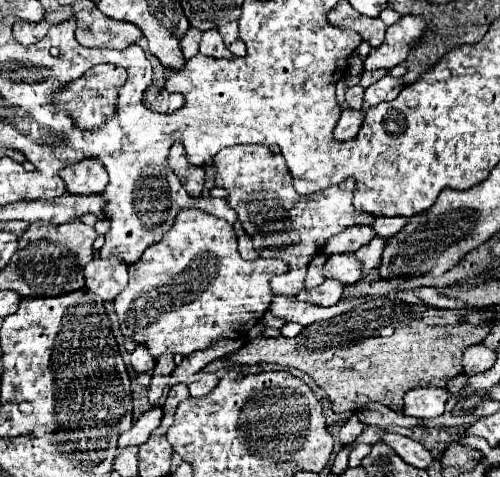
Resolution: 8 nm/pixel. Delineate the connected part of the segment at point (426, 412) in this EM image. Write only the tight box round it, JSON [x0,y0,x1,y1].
[404,388,452,418]

